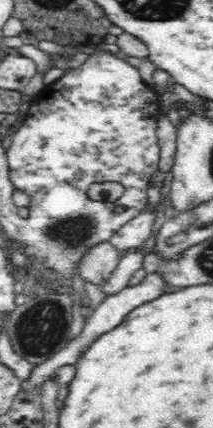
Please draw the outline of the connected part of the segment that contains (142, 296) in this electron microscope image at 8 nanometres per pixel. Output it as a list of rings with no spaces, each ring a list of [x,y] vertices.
[[[147,274],[146,278],[140,284],[125,287],[123,290],[120,290],[113,296],[106,296],[87,320],[81,334],[79,334],[77,338],[70,341],[69,344],[67,344],[67,346],[61,350],[61,352],[57,352],[53,360],[47,360],[47,362],[43,362],[43,364],[35,366],[31,380],[29,380],[29,382],[22,382],[22,388],[31,390],[31,388],[33,388],[37,383],[43,384],[45,380],[49,380],[51,374],[53,374],[60,366],[65,364],[76,364],[79,354],[81,354],[81,352],[85,352],[91,341],[94,341],[100,334],[103,334],[103,332],[107,332],[114,326],[117,326],[123,320],[123,318],[126,317],[126,314],[130,310],[133,310],[133,308],[139,306],[139,303],[147,302],[149,299],[155,298],[161,293],[165,293],[163,291],[165,286],[166,284],[161,282],[158,276],[155,276],[154,274]]]

